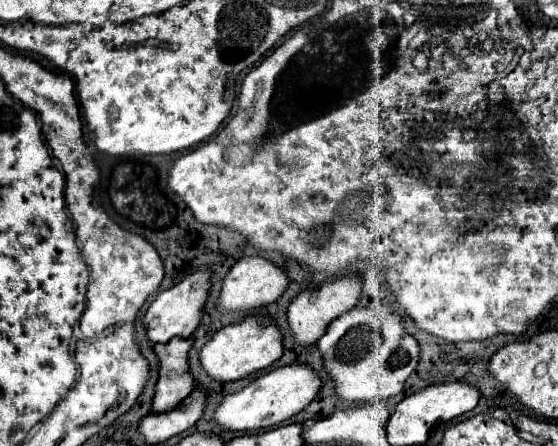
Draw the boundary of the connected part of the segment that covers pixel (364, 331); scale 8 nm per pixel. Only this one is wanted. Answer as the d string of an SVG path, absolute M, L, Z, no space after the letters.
M373 300L369 308L355 306L351 312L345 312L337 320L333 320L327 328L327 334L319 338L317 346L325 358L329 374L337 384L337 396L341 396L347 402L371 402L375 398L389 398L399 394L405 386L405 380L419 362L419 342L405 332L401 316L393 312L389 306L385 306L381 300Z

